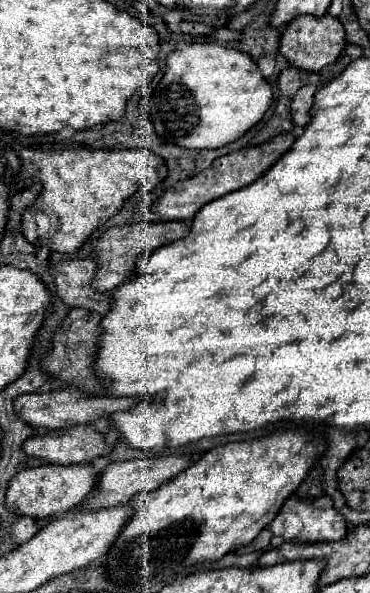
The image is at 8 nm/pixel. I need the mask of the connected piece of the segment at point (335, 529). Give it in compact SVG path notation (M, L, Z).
M291 496L275 520L269 524L269 530L273 532L271 546L277 548L283 542L331 542L331 540L341 540L347 534L347 522L337 514L333 500L329 496L319 496L319 498L299 498Z

